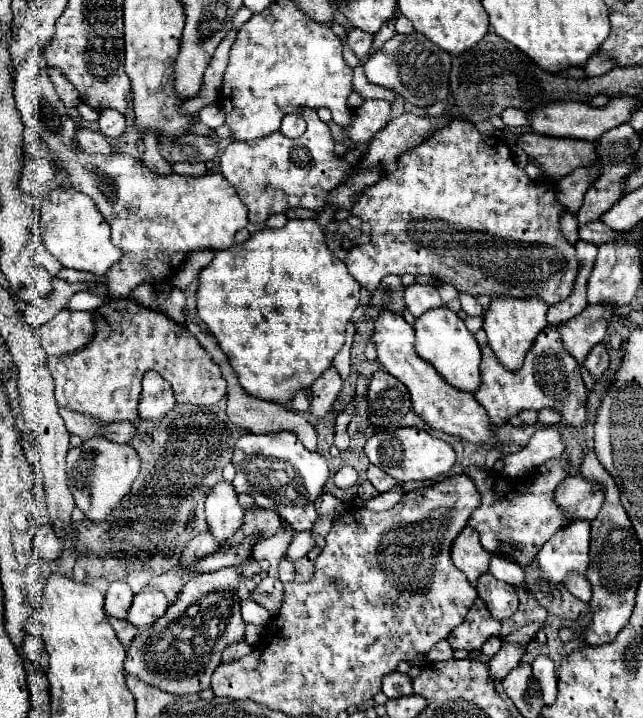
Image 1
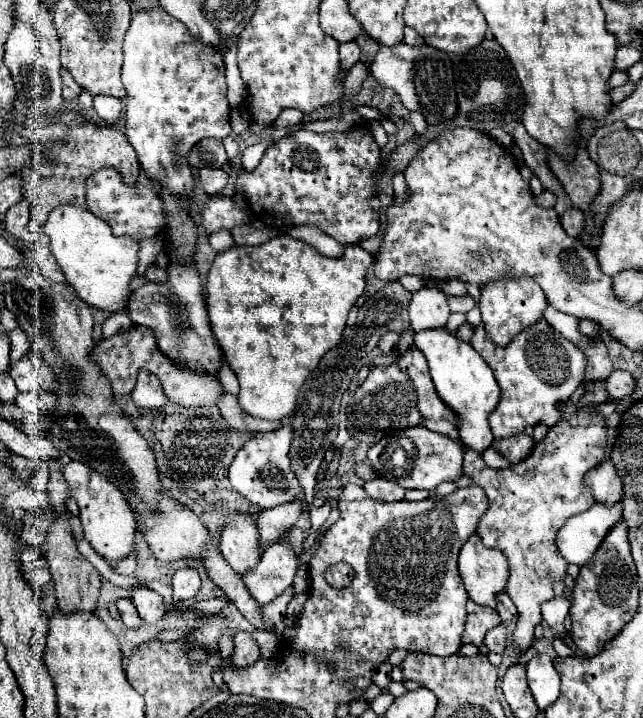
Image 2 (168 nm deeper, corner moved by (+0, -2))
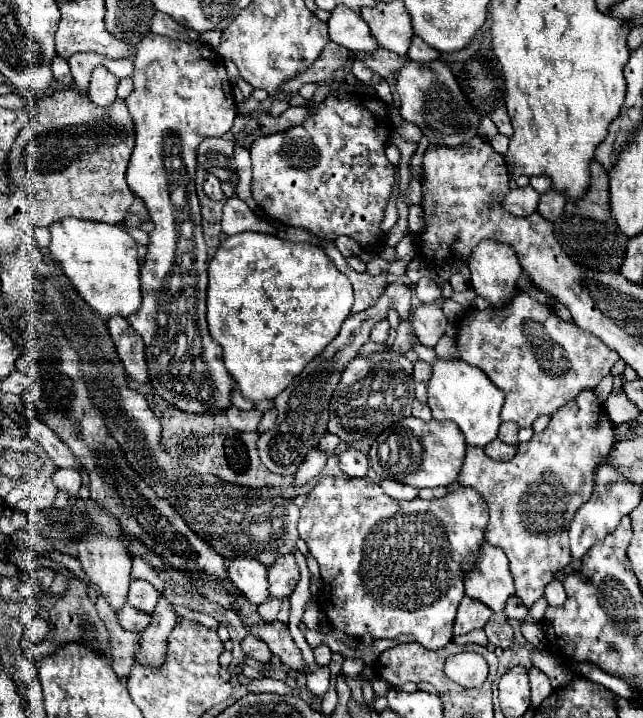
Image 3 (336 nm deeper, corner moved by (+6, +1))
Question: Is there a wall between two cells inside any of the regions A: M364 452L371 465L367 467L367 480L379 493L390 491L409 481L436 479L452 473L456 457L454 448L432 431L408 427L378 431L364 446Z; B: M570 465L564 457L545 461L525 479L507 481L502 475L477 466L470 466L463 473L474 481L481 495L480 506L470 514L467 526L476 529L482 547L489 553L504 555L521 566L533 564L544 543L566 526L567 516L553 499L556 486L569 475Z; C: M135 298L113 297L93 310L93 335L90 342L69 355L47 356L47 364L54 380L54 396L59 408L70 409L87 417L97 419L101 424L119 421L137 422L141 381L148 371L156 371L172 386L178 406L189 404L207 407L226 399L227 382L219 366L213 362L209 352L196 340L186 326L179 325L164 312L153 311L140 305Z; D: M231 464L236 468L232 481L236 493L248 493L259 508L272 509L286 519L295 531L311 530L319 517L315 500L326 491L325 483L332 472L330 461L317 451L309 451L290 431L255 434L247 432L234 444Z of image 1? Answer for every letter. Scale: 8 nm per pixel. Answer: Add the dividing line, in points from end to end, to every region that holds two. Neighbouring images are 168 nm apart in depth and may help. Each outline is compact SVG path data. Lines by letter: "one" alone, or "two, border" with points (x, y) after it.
A: two, border (371, 464), (376, 464), (382, 468), (399, 484)
B: one
C: one
D: one

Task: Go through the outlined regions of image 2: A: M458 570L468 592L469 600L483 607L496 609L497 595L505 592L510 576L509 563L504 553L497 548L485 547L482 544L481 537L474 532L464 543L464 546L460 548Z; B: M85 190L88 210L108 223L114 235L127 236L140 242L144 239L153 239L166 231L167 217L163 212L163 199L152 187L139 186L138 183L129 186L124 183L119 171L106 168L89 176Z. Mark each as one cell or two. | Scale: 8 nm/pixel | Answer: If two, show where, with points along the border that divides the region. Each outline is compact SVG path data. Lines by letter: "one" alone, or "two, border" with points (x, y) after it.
A: one
B: one

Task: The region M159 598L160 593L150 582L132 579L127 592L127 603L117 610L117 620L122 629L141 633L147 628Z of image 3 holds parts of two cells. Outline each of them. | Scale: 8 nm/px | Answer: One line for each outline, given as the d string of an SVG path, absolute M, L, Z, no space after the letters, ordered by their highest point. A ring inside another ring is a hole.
M144 579L130 581L127 603L137 610L145 612L146 615L153 614L159 598L161 598L160 593L150 582L146 582Z
M126 603L117 610L117 620L122 629L141 633L150 625L151 615L146 615L145 612L141 612L131 606L130 603Z

